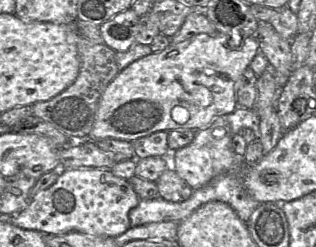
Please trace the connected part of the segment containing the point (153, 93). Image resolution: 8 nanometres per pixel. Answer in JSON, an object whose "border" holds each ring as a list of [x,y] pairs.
{"border":[[[201,34],[132,62],[102,94],[89,140],[114,138],[132,142],[157,131],[206,128],[216,117],[238,107],[236,82],[258,52],[255,36],[244,38],[239,48],[232,48],[228,35]]]}

